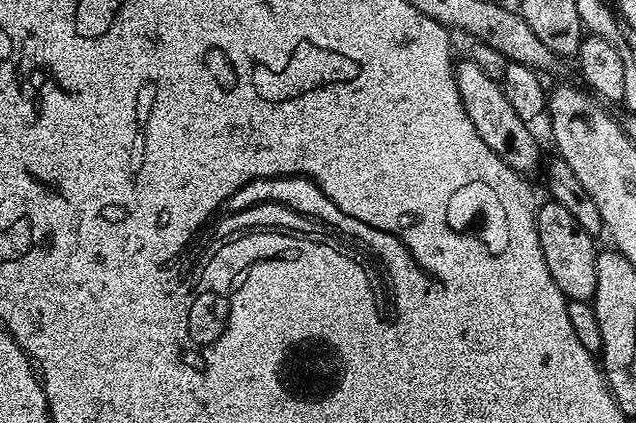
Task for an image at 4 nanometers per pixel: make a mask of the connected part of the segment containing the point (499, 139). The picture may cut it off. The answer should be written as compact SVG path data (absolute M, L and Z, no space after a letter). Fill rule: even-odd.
M470 58L454 65L457 90L461 94L461 102L465 106L465 114L469 114L469 122L473 122L477 134L481 134L481 142L493 150L493 154L502 156L503 160L514 172L528 174L539 164L539 144L531 133L532 125L528 121L517 118L513 106L509 106L509 98L505 98L500 81L489 78L481 67Z

